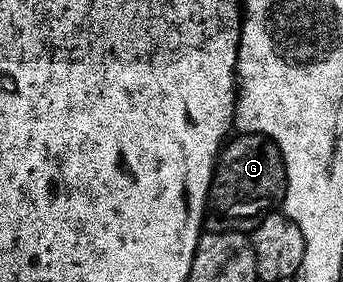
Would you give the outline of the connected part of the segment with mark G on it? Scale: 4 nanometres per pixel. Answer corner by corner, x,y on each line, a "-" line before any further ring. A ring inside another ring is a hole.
238,133
223,144
214,168
204,225
212,233
246,233
281,206
286,164
276,142
259,133

